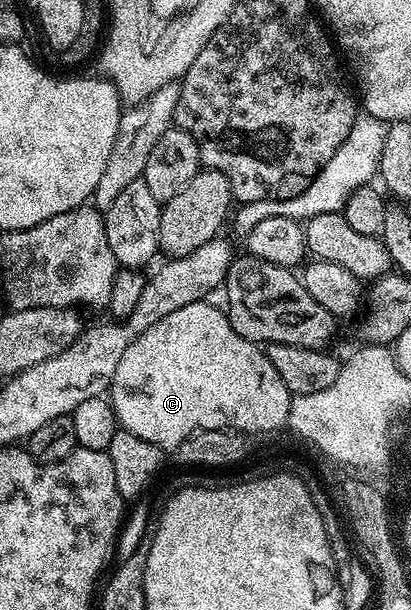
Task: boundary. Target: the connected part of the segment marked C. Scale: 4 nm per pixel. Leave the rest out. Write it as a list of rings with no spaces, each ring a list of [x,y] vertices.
[[[211,302],[181,306],[181,310],[165,314],[161,322],[149,326],[149,330],[145,330],[127,347],[125,354],[121,354],[121,362],[117,362],[109,389],[119,428],[164,450],[179,447],[198,429],[234,429],[254,434],[286,429],[291,398],[291,391],[285,382],[281,382],[281,374],[273,370],[273,362],[269,362],[266,351],[252,340],[241,338],[241,334],[233,330],[226,311],[222,307],[214,308]]]

